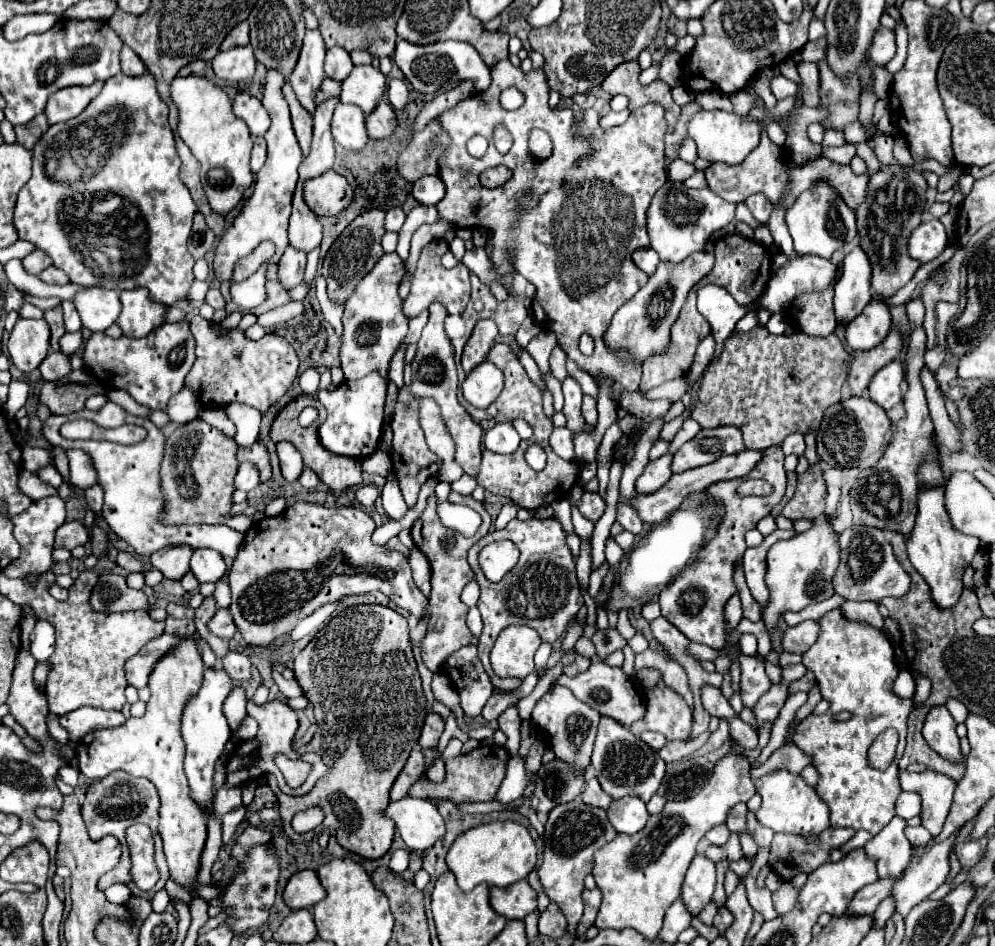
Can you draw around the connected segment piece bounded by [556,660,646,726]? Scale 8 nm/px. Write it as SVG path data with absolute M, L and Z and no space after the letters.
M594 660L590 664L590 668L582 674L578 674L576 678L560 676L556 680L556 684L570 688L578 700L582 700L588 706L592 706L594 710L598 710L600 716L612 716L614 720L618 720L624 726L630 726L632 722L640 720L646 714L646 704L644 704L640 688L634 688L634 678L626 676L622 668L608 666L602 660Z

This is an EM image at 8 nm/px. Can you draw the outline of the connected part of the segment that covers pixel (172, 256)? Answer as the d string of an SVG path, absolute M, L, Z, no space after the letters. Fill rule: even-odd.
M146 72L140 78L132 78L126 74L112 76L104 82L104 88L98 98L92 100L92 104L70 122L86 122L86 140L90 138L90 132L102 130L102 116L110 116L110 120L124 122L126 132L122 134L118 144L110 144L104 164L88 174L88 164L80 160L80 154L84 150L84 144L76 144L72 138L70 124L54 124L48 128L48 132L38 140L34 146L32 156L32 178L22 186L18 192L16 212L14 212L14 226L18 230L18 236L26 242L32 242L38 250L52 256L54 266L64 270L70 276L72 284L78 286L100 286L110 288L116 292L122 290L134 290L134 288L148 288L150 298L158 304L172 306L180 300L188 300L190 286L194 282L192 266L194 258L188 252L188 234L192 228L192 216L196 212L196 204L188 192L188 188L178 178L180 158L174 148L174 134L168 126L168 106L160 100L156 92L156 82L150 72ZM48 158L56 158L56 170L48 172ZM104 192L114 192L122 198L118 208L104 216L92 212L92 204L80 204L82 194L94 194L100 196Z

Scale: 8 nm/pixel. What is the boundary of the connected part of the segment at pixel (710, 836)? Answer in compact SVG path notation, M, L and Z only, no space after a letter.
M720 824L720 826L714 826L708 834L706 834L706 840L710 844L716 844L716 846L722 846L726 844L726 840L730 838L730 830L726 828L726 824Z

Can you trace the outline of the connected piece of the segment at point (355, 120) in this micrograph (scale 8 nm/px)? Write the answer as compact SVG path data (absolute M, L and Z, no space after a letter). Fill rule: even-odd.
M338 104L332 116L332 136L340 146L348 150L364 148L368 142L364 112L354 104Z

